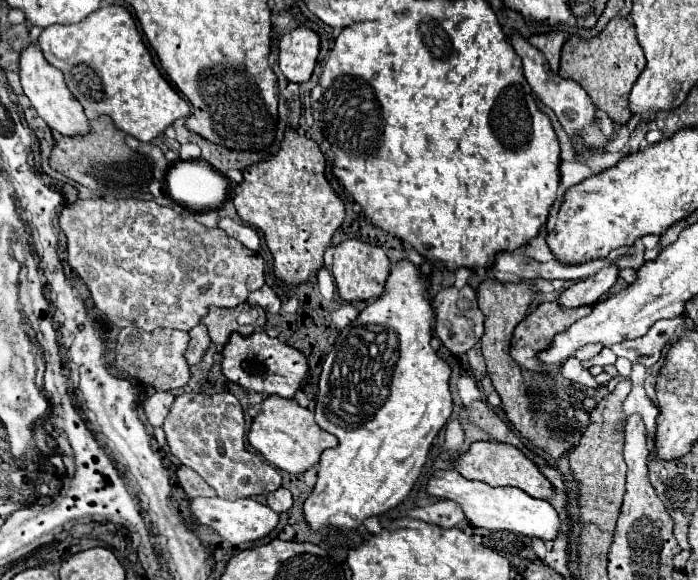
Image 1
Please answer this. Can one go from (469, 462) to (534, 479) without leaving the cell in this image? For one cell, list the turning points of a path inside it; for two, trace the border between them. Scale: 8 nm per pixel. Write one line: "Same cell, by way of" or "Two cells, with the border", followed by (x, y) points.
Same cell, by way of (503, 467)

